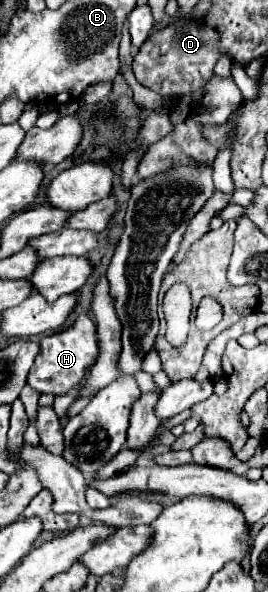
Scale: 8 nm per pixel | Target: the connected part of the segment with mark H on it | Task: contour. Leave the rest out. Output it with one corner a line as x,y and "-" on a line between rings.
81,314
69,328
41,340
41,350
27,376
27,384
41,394
63,396
65,392
69,392
69,388
75,388
87,376
87,370
97,360
97,352
99,346
95,338
95,322
89,316

